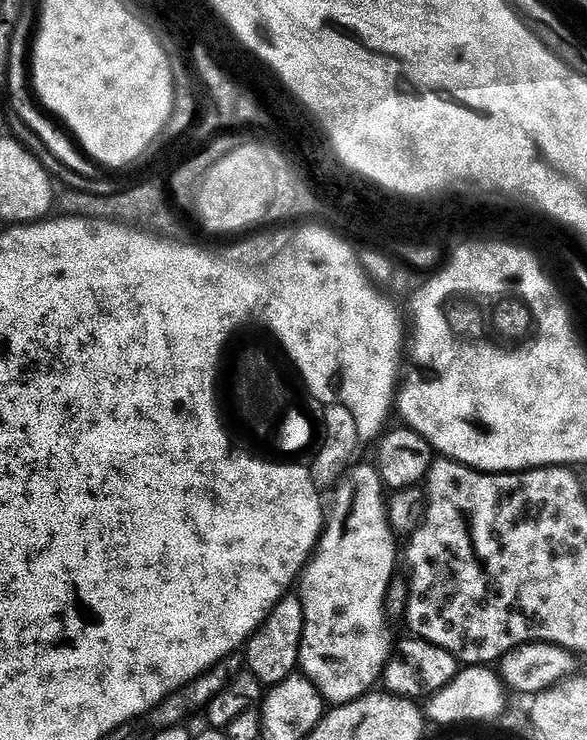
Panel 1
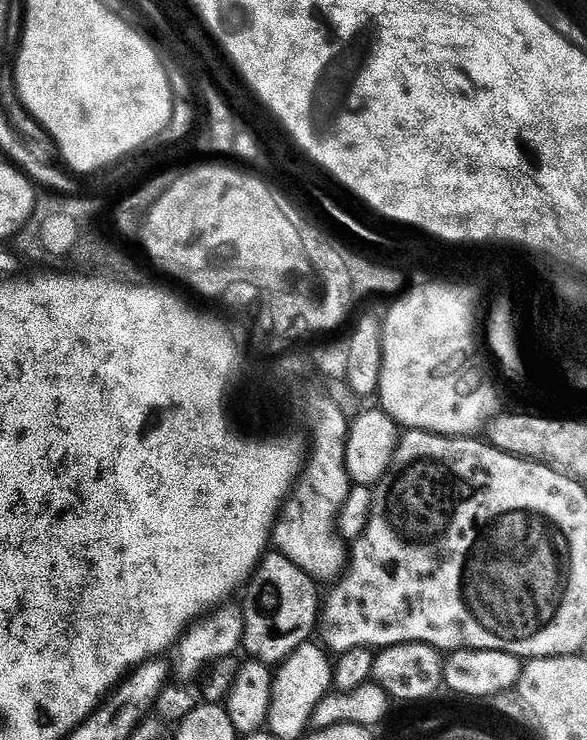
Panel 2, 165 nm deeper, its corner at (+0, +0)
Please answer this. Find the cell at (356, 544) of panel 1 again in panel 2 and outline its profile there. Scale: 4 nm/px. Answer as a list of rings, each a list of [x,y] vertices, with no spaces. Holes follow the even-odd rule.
[[[337,466],[333,472],[312,472],[306,476],[293,487],[272,529],[271,543],[275,551],[290,558],[294,566],[301,568],[313,580],[335,581],[346,568],[346,540],[340,533],[339,523],[341,508],[347,502],[350,489],[348,470]]]

